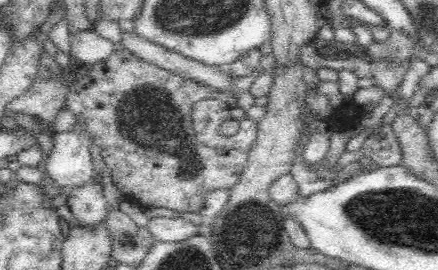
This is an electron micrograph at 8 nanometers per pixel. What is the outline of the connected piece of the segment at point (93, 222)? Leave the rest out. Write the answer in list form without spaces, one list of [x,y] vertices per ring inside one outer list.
[[[93,181],[68,190],[67,205],[78,222],[78,227],[96,229],[107,221],[108,204],[104,197],[104,187]]]

